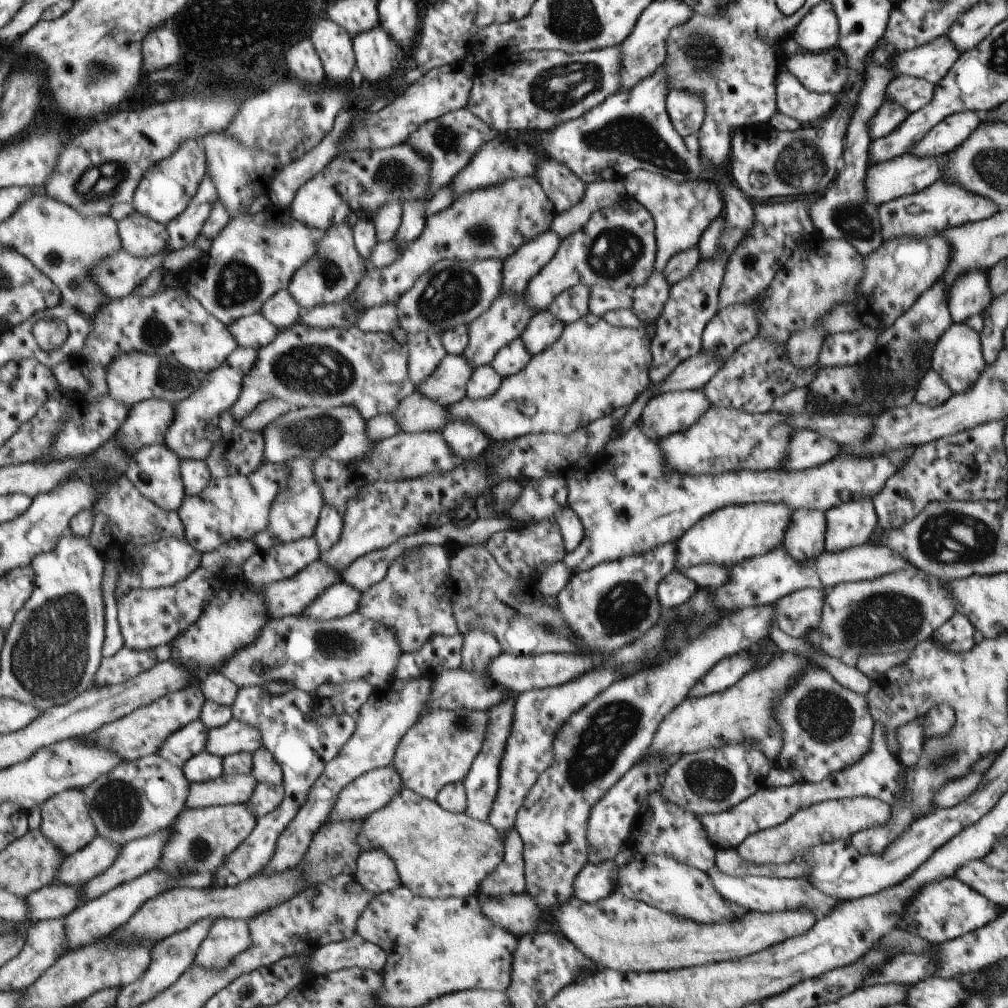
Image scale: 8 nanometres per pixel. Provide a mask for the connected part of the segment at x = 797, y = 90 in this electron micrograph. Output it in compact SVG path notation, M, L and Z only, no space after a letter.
M786 70L777 74L774 87L777 112L797 120L801 126L817 124L836 106L837 97L835 95L808 91Z

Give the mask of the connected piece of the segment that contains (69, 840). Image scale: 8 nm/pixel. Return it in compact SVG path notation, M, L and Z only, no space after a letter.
M80 789L63 791L51 797L40 806L40 809L42 812L40 831L67 857L87 847L98 836L94 818L90 815L84 792Z

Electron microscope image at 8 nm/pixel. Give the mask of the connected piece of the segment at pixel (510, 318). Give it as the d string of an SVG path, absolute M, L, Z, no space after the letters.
M499 293L499 297L493 299L493 302L477 318L466 325L468 341L462 357L472 369L489 365L501 347L520 336L532 314L533 312L524 305L522 294Z

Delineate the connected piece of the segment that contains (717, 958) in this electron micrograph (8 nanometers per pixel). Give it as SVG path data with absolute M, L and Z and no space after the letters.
M617 890L609 893L605 898L586 903L575 896L556 911L555 928L573 943L573 946L597 964L597 968L613 969L617 972L655 972L672 971L675 969L696 967L697 965L713 964L733 959L738 959L748 954L753 954L767 946L773 946L781 940L788 939L807 932L816 921L808 909L797 911L783 911L760 913L747 911L732 921L721 921L713 924L699 924L692 920L676 917L669 913L661 912L651 905L625 898Z

